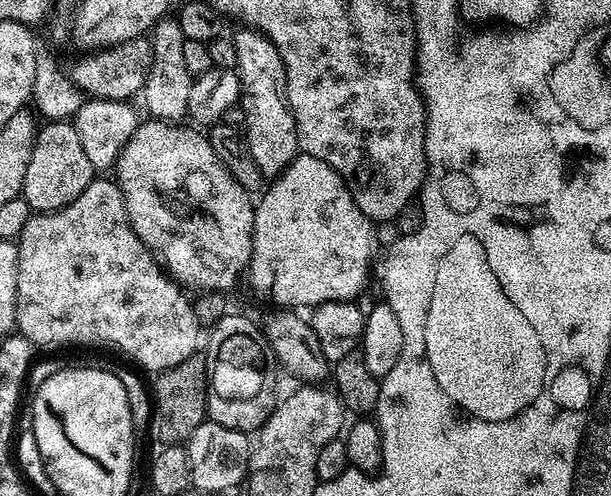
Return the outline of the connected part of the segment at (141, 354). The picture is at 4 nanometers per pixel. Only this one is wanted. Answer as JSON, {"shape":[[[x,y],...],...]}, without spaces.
{"shape":[[[96,177],[92,184],[84,190],[70,205],[66,205],[57,211],[45,211],[32,213],[18,236],[16,248],[18,249],[18,301],[16,302],[16,331],[37,348],[43,347],[68,347],[73,343],[76,347],[113,347],[124,355],[133,359],[131,362],[137,368],[145,367],[151,373],[159,373],[186,361],[186,357],[197,354],[199,345],[202,343],[202,328],[200,322],[194,317],[189,296],[182,290],[175,279],[169,277],[164,268],[157,263],[154,256],[148,252],[148,247],[134,233],[134,229],[128,220],[128,214],[124,208],[124,198],[120,187],[111,178]]]}

